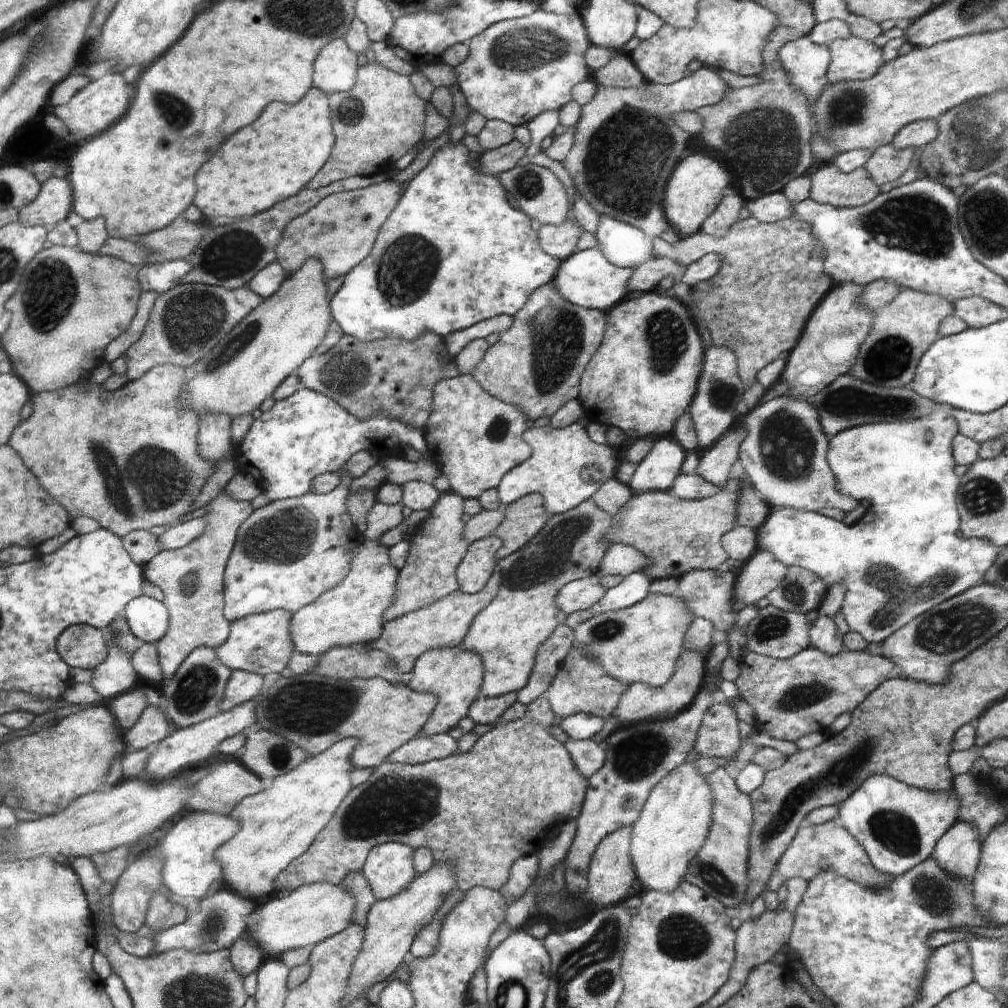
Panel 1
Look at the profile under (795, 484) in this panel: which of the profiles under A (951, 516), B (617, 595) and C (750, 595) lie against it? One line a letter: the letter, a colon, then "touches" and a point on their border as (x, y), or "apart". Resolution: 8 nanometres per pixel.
A: touches (836, 475)
B: apart
C: apart

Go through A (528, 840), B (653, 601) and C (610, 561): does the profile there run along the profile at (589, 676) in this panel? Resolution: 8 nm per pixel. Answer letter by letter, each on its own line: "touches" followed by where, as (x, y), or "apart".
A: touches (551, 707)
B: touches (599, 665)
C: apart

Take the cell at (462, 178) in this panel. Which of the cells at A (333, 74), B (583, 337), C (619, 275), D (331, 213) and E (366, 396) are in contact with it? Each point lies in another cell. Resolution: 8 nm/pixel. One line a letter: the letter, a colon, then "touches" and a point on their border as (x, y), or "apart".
A: apart
B: touches (530, 297)
C: touches (556, 271)
D: touches (377, 235)
E: touches (395, 337)

